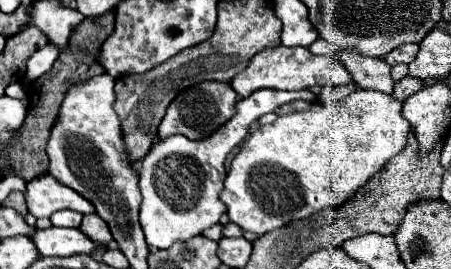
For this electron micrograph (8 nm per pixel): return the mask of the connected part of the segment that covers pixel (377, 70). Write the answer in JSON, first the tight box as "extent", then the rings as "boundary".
{"extent":[311,38,393,94],"boundary":[[[321,38],[311,44],[311,52],[337,56],[349,70],[353,82],[363,90],[377,90],[385,94],[391,94],[393,90],[393,80],[389,74],[391,66],[381,58],[363,58],[361,54],[355,54],[355,50],[335,50]]]}

